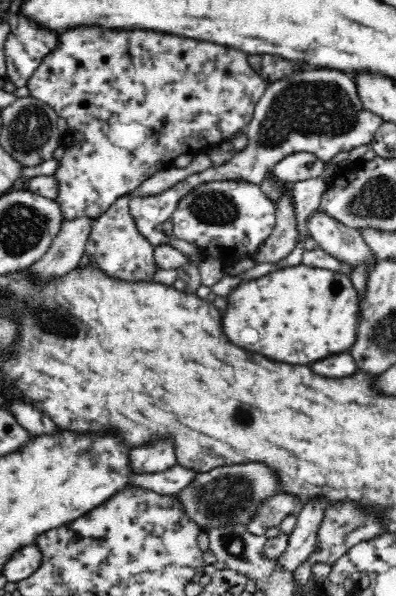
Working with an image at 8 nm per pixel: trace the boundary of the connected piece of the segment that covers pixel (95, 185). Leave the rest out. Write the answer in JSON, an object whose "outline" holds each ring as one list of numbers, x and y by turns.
{"outline":[[82,25,72,27,59,34,58,47,48,53,34,75,26,83,30,95,48,104,58,117,66,119,68,124,67,132,62,136,60,144,63,145,64,156,60,168,53,177,58,179,59,195,55,200,62,209,64,220,90,217,92,219,103,215,120,197,129,196,135,189,170,165,180,155,197,155,206,149,232,140,239,133,244,131,250,123,255,110,255,105,266,88,268,82,248,63,248,54,242,50,229,48,212,43,211,41,200,41,190,37,182,37,173,33,162,31,150,31,149,29,100,29,95,25]]}

